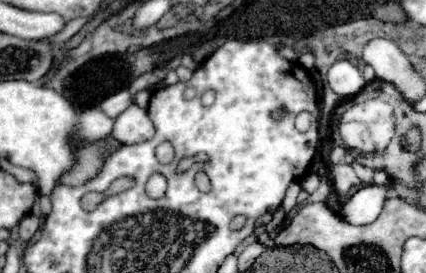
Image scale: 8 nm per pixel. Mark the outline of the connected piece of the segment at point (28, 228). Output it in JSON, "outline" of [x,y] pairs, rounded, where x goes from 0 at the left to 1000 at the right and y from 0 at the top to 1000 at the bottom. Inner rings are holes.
{"outline":[[[63,784],[63,799],[54,799],[45,813],[45,864],[49,864],[49,879],[68,886],[73,864],[92,842],[92,821],[96,821],[96,806],[82,784]]]}

